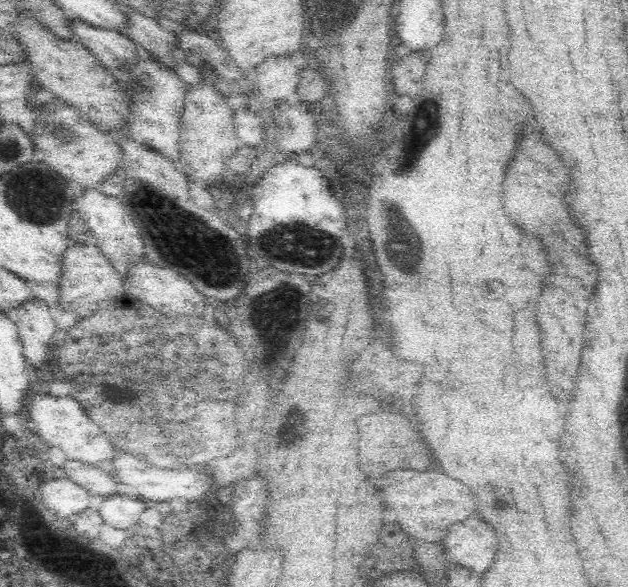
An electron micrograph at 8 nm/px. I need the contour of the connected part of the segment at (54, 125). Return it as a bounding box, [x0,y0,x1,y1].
[33,97,121,188]

